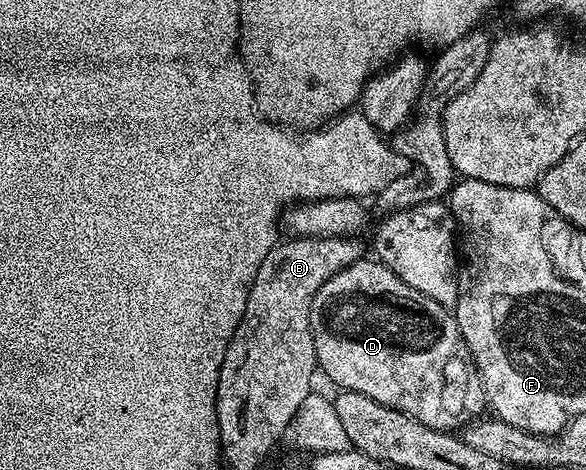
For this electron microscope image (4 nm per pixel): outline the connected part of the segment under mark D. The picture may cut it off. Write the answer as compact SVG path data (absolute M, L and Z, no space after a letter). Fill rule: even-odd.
M363 257L358 262L348 265L348 269L336 273L336 277L329 279L318 290L316 297L312 301L310 324L312 325L314 348L316 349L321 374L323 371L335 383L335 388L364 393L364 397L372 397L372 401L380 401L380 405L396 409L400 413L404 413L408 417L412 417L437 431L453 432L455 429L465 427L468 423L473 423L487 410L486 390L482 384L478 366L474 364L474 359L470 356L470 350L460 333L458 322L455 321L451 308L441 307L436 301L432 301L432 297L424 297L424 293L420 293L408 286L404 281L400 281L400 277L396 277L396 273L392 273L392 269L388 269L380 261L375 261L373 258L370 258L370 260L369 258Z

